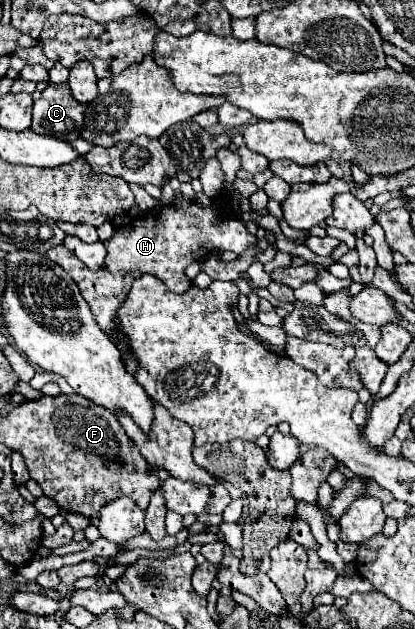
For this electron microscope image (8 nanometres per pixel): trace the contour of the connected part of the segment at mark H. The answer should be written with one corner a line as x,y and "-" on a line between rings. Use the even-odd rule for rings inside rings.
194,202
194,204
190,206
190,210
180,210
180,208
174,208
174,206
164,206
164,208
150,210
150,212
146,214
146,218
140,216
140,218
132,220
128,226
118,228
118,230
112,234
112,238
106,242
108,256
106,256
106,262
104,262
104,264
100,266
100,270
96,270
96,272
92,272
84,262
80,262
80,260
76,258
76,254
68,252
62,244
50,248
50,250
46,252
46,256
48,256
52,262
60,264
60,266
78,282
78,288
80,288
84,300
88,302
88,306
90,306
90,310
92,310
92,314
94,314
98,326
108,334
110,328
116,328
116,312
118,312
120,304
126,300
128,290
130,290
130,284
132,284
138,276
142,276
144,273
156,276
156,278
160,278
170,290
176,294
182,294
182,292
186,292
186,290
192,286
192,282
190,282
186,276
182,276
184,270
186,270
186,266
188,266
190,262
194,262
194,260
198,260
198,258
206,258
206,256
210,256
210,254
216,252
216,250
222,250
222,252
224,252
224,250
230,250
230,252
236,252
236,254
240,256
242,252
246,252
246,248
254,246
256,242
258,242
258,238
246,230
246,226
244,226
244,222
242,222
240,218
236,218
232,212
228,212
228,206
216,206
216,208
212,210
212,208
204,208
202,204

